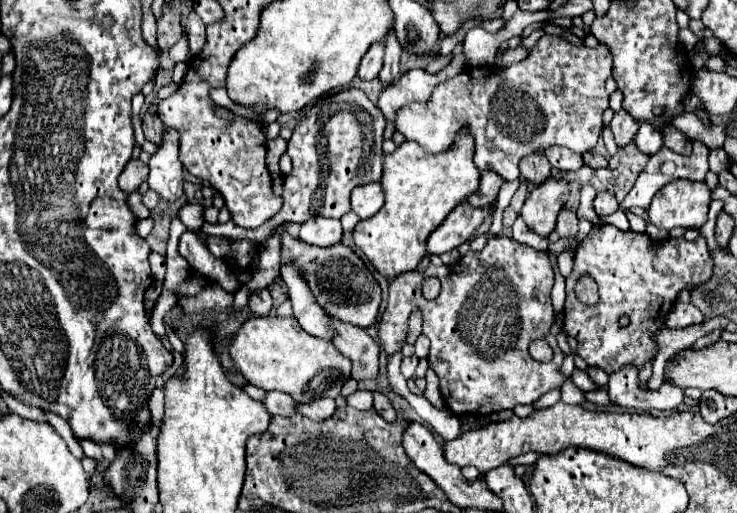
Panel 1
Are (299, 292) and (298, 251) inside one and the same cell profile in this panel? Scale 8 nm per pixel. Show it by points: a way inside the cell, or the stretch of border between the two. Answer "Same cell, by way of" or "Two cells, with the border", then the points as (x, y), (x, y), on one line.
Two cells, with the border (281, 265), (296, 264), (302, 278), (316, 297), (318, 304), (332, 319)

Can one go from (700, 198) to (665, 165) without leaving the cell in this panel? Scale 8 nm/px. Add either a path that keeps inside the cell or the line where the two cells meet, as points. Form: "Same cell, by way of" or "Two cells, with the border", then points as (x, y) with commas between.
Two cells, with the border (647, 209), (650, 207), (652, 198), (666, 184), (671, 184), (681, 179), (691, 180), (692, 182), (705, 181)

